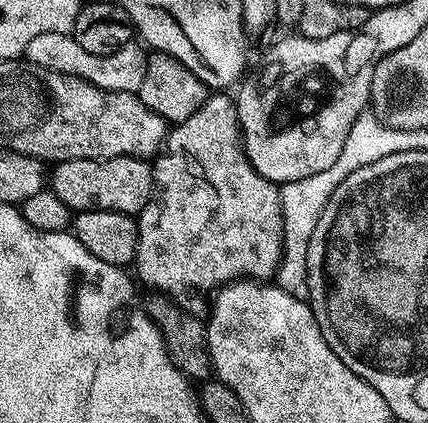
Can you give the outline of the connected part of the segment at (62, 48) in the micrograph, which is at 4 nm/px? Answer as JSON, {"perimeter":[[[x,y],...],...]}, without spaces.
{"perimeter":[[[71,33],[37,35],[31,41],[30,47],[26,47],[24,57],[38,69],[49,69],[52,73],[63,73],[66,77],[77,77],[90,82],[98,89],[126,91],[135,94],[140,92],[148,62],[145,50],[136,43],[123,45],[118,51],[114,51],[110,55],[90,55],[90,51],[85,51],[82,43],[78,43]]]}

